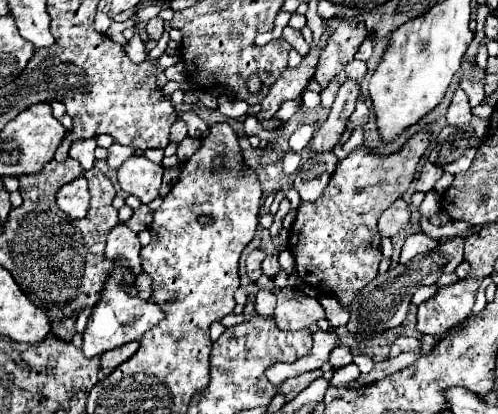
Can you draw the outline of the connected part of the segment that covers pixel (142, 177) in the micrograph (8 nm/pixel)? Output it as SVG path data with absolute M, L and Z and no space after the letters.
M130 157L118 169L118 183L122 191L138 197L148 205L158 197L162 171L162 165L156 165L146 157Z

